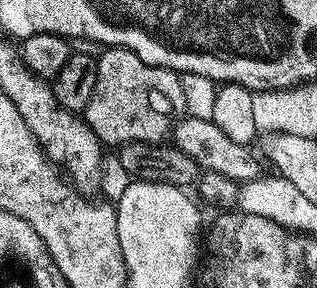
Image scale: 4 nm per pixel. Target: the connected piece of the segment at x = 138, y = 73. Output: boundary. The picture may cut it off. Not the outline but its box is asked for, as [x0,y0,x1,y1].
[82,47,184,145]

